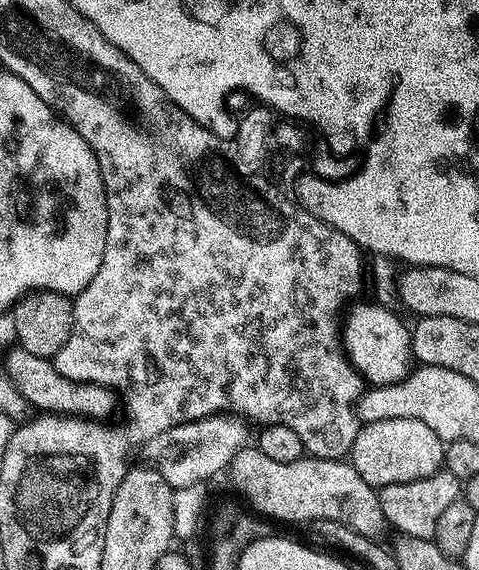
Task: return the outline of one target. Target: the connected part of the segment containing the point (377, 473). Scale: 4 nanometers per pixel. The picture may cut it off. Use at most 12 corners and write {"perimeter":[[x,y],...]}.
{"perimeter":[[412,418],[363,423],[349,463],[377,490],[439,471]]}

